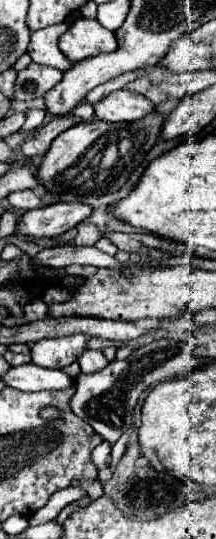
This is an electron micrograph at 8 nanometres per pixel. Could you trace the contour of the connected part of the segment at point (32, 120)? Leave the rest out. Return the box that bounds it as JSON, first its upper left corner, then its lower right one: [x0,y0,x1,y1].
[22,108,46,132]

